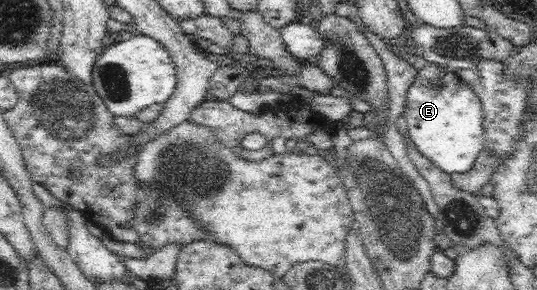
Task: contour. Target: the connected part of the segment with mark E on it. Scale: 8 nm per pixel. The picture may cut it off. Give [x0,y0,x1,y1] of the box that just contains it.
[403,64,485,174]

